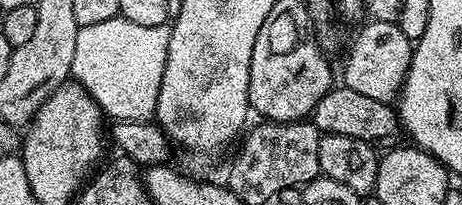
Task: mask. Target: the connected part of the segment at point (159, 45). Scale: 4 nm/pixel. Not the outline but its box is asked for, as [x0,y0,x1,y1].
[71,16,171,121]

